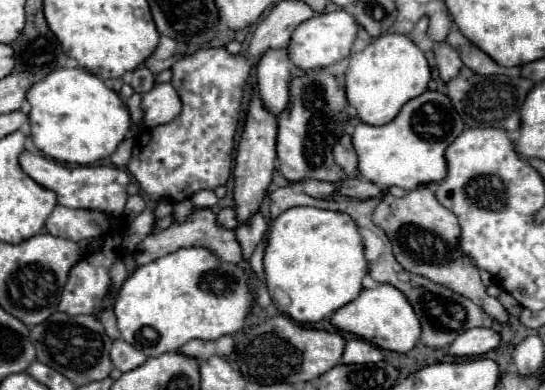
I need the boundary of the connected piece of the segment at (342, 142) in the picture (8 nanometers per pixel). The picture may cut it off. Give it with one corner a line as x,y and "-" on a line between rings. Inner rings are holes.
343,133
337,143
333,145
333,157
335,157
335,163
345,169
347,175
351,175
355,169
357,169
357,155
353,151
353,145
351,145
351,137
347,133

